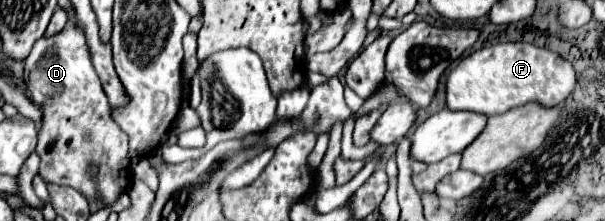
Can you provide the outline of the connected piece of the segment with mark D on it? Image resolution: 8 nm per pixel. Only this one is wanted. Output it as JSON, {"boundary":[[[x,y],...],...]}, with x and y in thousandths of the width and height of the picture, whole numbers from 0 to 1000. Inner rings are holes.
{"boundary":[[[116,95],[99,149],[63,176],[40,276],[40,376],[46,394],[53,457],[69,502],[69,566],[63,584],[63,656],[60,656],[60,701],[66,710],[66,801],[76,828],[116,837],[136,864],[136,882],[142,891],[169,882],[175,900],[175,928],[185,928],[192,891],[205,855],[212,855],[218,810],[215,719],[208,719],[212,611],[182,529],[182,466],[169,412],[169,385],[162,376],[162,339],[155,321],[149,222],[142,204],[142,158],[136,122]],[[149,738],[159,738],[165,765],[159,810],[149,810],[149,792],[142,792],[142,756]]]}

